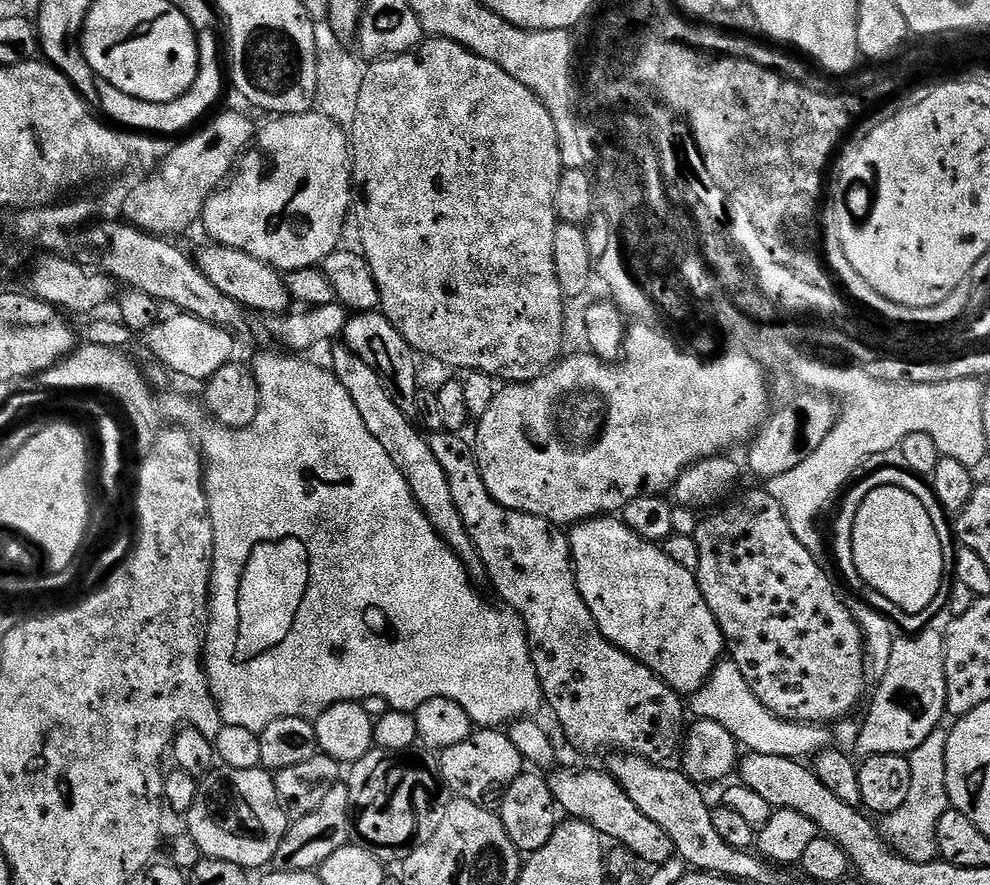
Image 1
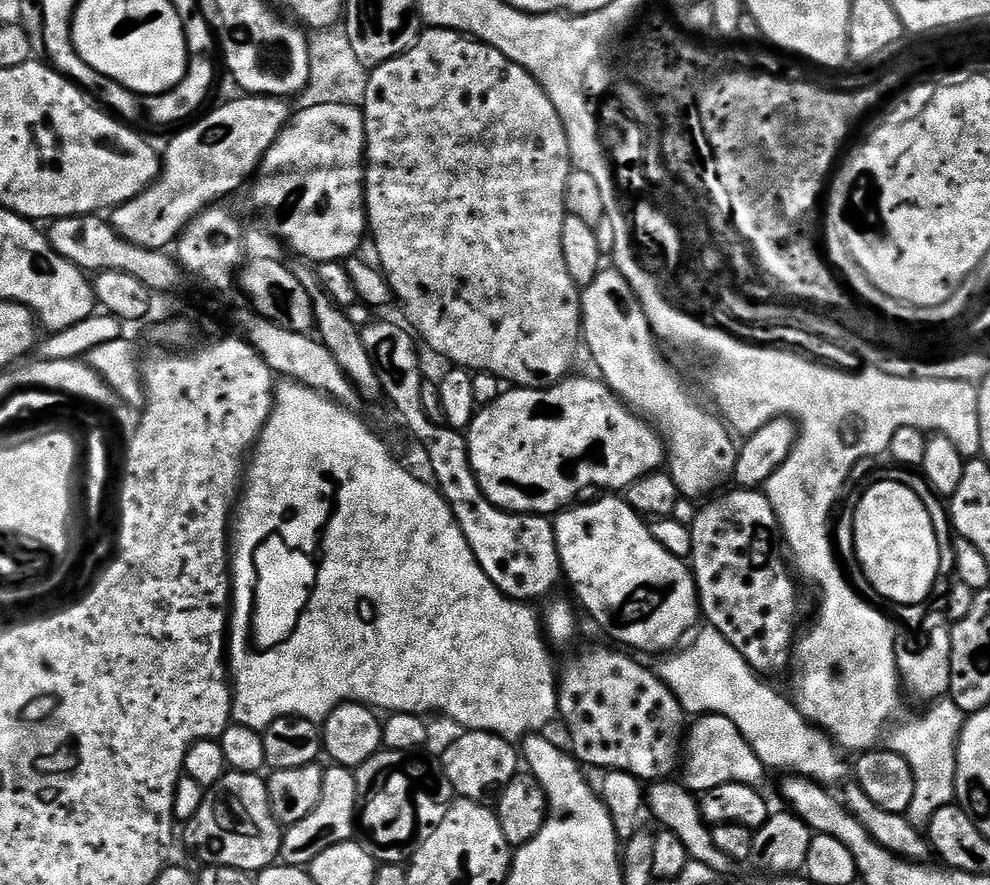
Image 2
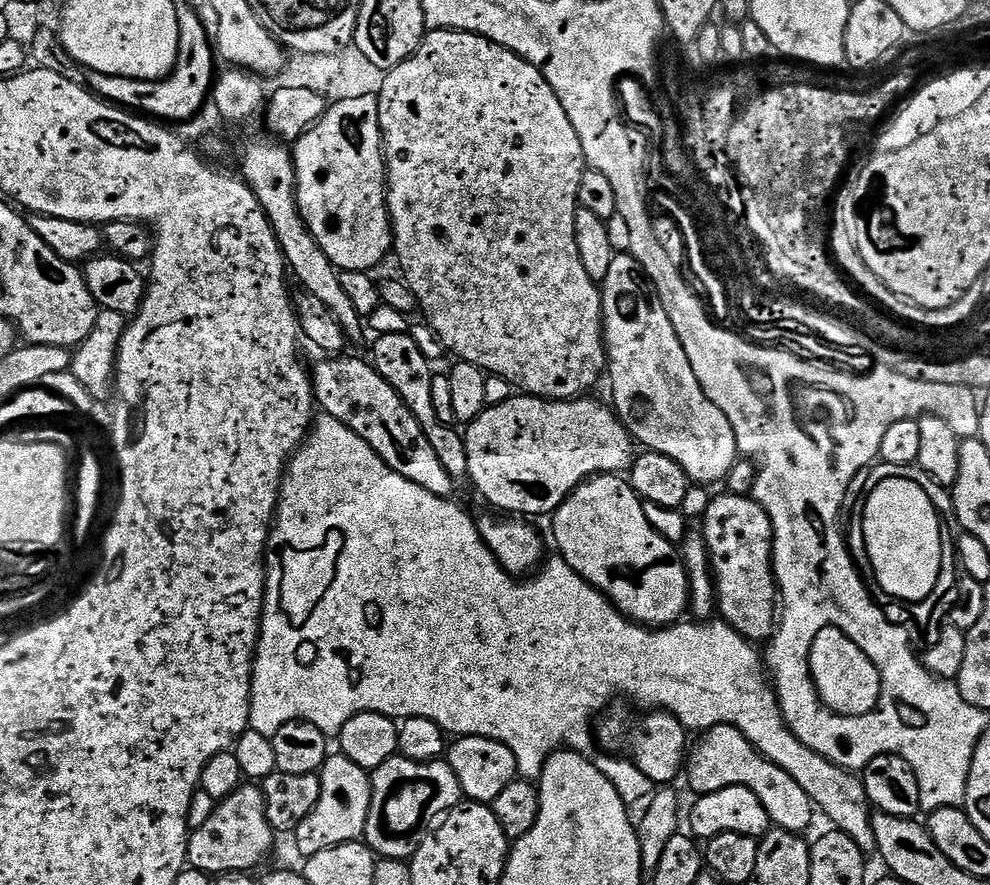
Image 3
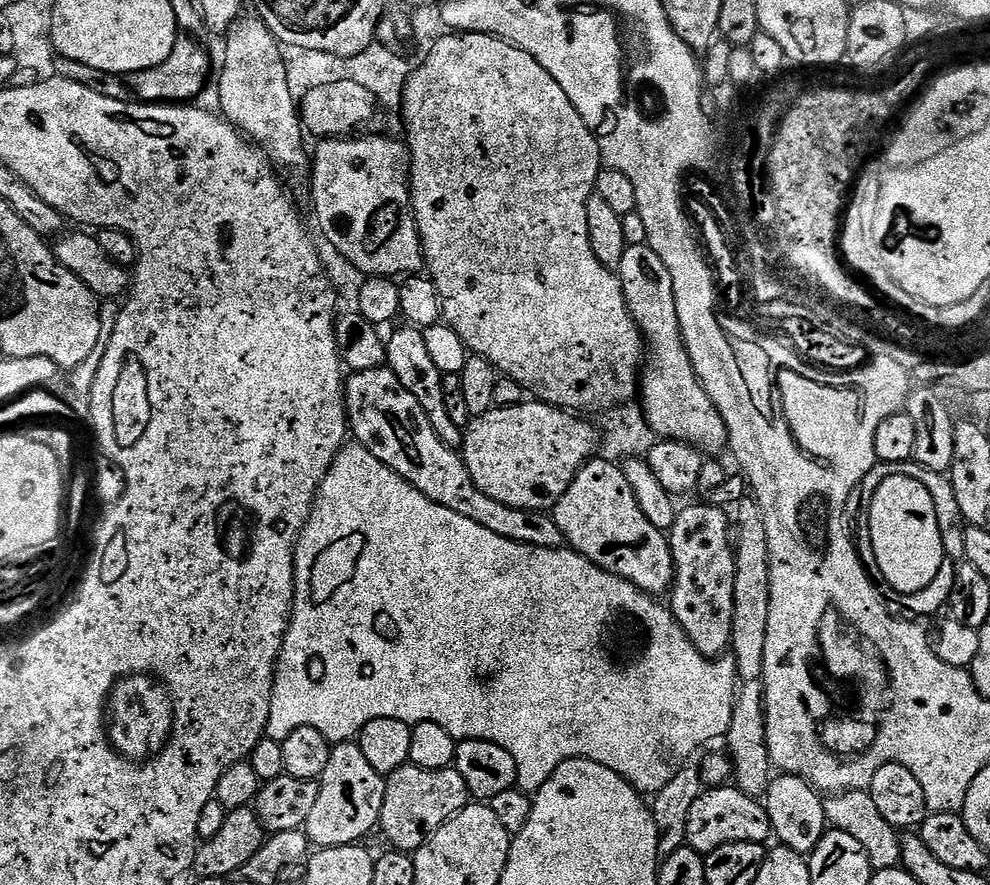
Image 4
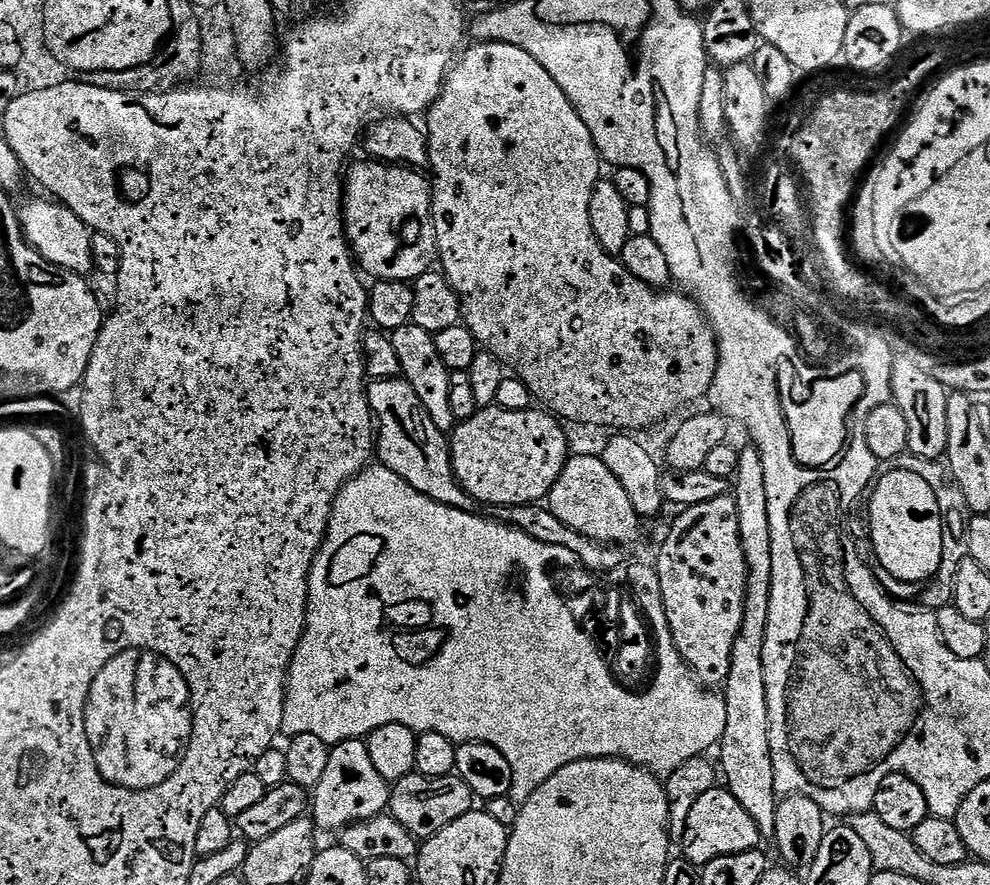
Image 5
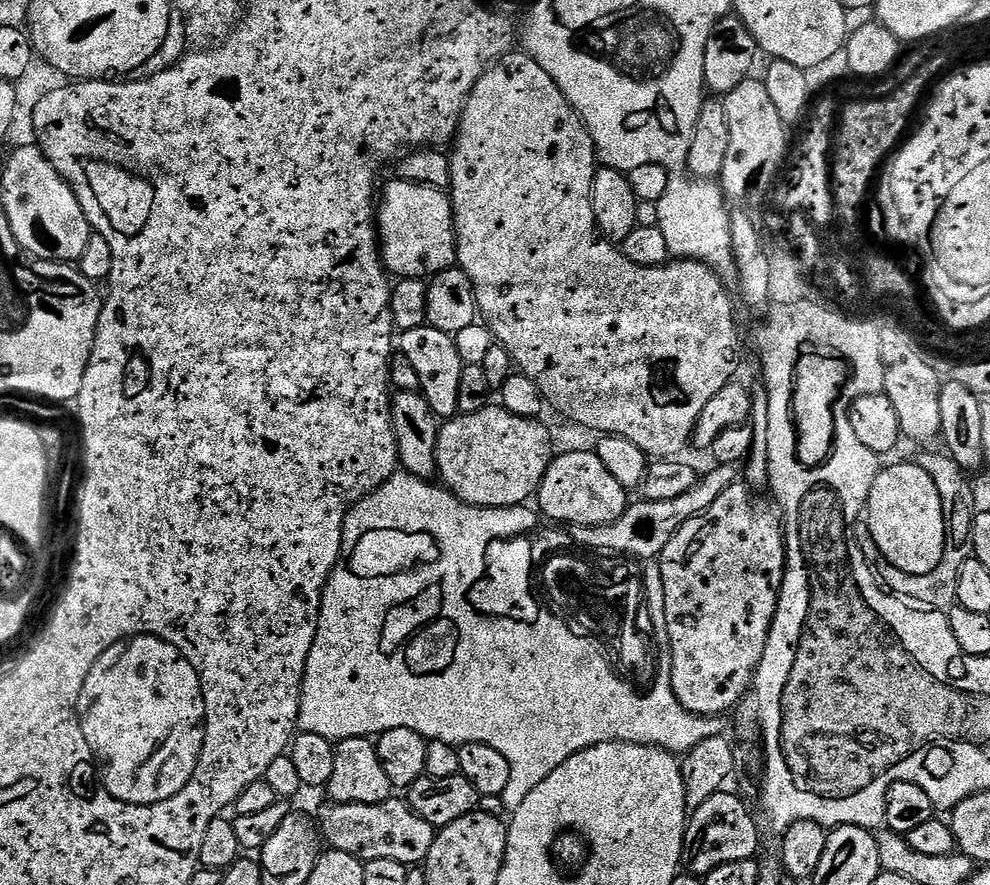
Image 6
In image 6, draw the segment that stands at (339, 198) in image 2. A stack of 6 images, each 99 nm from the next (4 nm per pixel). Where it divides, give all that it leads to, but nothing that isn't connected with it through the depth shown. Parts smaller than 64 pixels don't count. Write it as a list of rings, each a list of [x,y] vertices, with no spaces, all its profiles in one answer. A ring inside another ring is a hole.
[[[393,178],[388,185],[383,185],[382,195],[378,200],[378,243],[382,249],[382,263],[393,277],[406,280],[419,280],[421,278],[431,278],[442,270],[453,267],[456,264],[456,215],[452,213],[452,198],[447,191],[439,188],[431,188],[429,184],[415,184],[409,180]]]

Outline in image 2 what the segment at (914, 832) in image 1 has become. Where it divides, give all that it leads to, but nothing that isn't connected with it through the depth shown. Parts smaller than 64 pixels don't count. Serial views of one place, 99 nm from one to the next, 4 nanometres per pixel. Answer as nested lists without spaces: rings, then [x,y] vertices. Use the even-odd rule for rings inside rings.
[[[950,698],[933,703],[929,708],[932,708],[929,712],[901,726],[900,741],[894,744],[895,751],[906,758],[914,774],[914,802],[910,802],[906,815],[917,826],[926,826],[942,806],[956,800],[956,747],[966,719],[965,713]]]

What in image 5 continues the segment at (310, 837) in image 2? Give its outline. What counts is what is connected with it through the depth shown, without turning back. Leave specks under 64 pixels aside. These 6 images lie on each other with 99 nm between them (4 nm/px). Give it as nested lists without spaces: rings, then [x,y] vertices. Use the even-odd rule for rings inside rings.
[[[347,740],[331,745],[330,766],[322,774],[322,782],[310,796],[310,815],[316,821],[317,829],[339,830],[354,822],[381,815],[388,808],[390,785],[374,770],[374,761],[364,740]]]

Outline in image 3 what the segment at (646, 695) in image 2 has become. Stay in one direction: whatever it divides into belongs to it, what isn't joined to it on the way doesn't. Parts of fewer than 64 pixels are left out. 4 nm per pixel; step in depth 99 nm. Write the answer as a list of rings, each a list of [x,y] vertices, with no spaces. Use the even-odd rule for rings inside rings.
[[[652,710],[641,716],[644,717],[634,721],[632,728],[620,720],[608,720],[601,728],[599,725],[599,743],[601,740],[608,748],[625,748],[626,751],[632,752],[628,753],[632,763],[638,766],[638,770],[642,770],[642,774],[646,774],[646,778],[652,780],[653,785],[671,785],[672,779],[678,774],[680,776],[685,767],[686,749],[690,744],[687,736],[689,733],[680,717],[673,716],[671,712]]]

